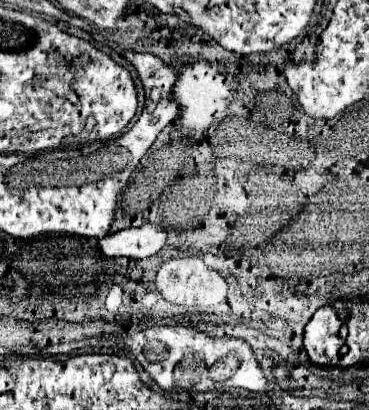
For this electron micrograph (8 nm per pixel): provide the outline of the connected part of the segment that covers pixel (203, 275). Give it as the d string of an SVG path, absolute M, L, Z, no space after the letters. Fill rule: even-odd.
M174 258L160 266L156 274L156 288L164 296L164 300L180 306L216 306L226 298L226 280L210 270L202 258Z

